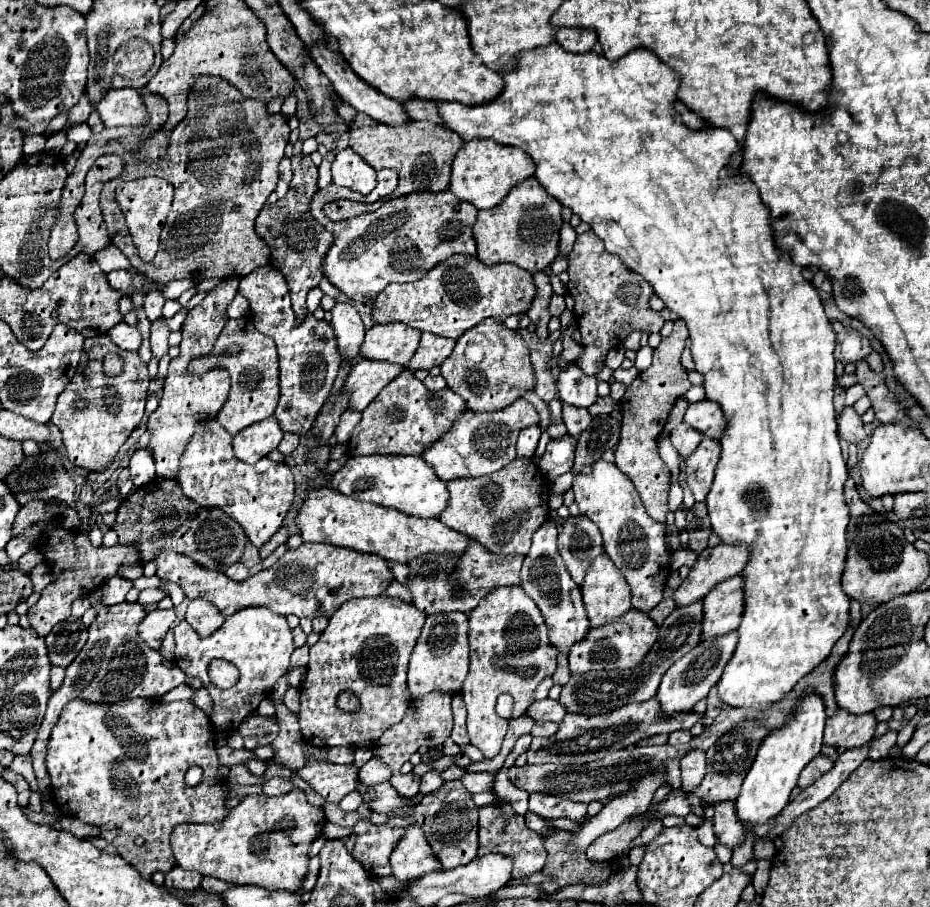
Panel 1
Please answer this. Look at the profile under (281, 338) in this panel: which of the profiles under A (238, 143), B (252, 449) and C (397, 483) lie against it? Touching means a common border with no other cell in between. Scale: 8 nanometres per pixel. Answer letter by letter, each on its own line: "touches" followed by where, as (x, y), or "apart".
A: touches (253, 269)
B: touches (278, 424)
C: apart

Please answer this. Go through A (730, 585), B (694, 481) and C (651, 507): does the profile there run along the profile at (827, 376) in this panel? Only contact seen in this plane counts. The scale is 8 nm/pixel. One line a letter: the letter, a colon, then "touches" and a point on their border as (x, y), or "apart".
A: touches (743, 601)
B: touches (714, 469)
C: touches (686, 326)

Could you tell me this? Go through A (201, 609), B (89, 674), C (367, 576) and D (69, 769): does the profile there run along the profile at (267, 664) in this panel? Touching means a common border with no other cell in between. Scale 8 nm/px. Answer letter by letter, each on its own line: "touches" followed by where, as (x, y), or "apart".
A: touches (199, 633)
B: touches (180, 668)
C: touches (257, 605)
D: touches (211, 724)

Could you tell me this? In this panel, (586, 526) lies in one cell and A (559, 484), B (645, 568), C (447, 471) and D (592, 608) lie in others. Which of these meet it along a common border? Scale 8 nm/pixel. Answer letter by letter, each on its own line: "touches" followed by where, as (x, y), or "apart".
A: apart
B: touches (596, 528)
C: apart
D: touches (588, 567)

